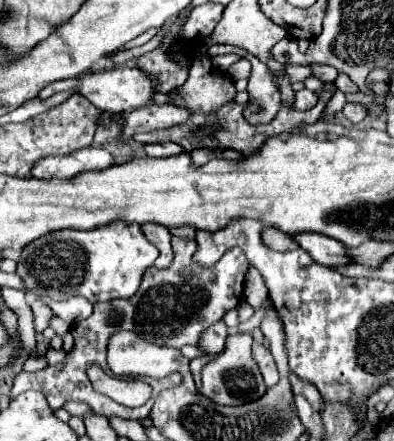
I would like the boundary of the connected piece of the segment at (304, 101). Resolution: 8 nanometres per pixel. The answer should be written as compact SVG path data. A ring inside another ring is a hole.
M303 89L303 91L295 93L295 107L297 107L297 111L313 109L313 107L317 105L317 101L319 101L317 93L313 93L313 91L309 91L309 89Z

